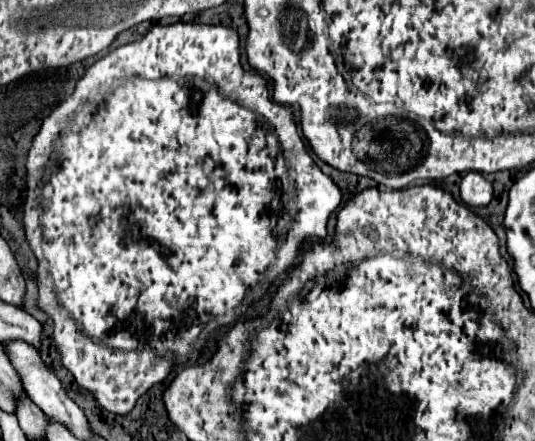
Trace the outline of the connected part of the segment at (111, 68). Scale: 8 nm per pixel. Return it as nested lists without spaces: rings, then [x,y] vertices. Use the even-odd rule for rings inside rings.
[[[190,22],[152,26],[140,40],[124,44],[112,50],[108,56],[96,61],[77,81],[75,88],[48,118],[44,118],[40,132],[32,140],[26,161],[26,200],[24,200],[22,220],[24,220],[26,242],[38,260],[36,268],[38,308],[54,322],[52,346],[58,350],[64,368],[74,376],[80,388],[88,390],[96,398],[96,402],[108,412],[126,414],[134,408],[136,400],[142,394],[146,394],[154,384],[162,382],[170,374],[170,370],[176,364],[176,358],[166,358],[168,352],[172,352],[174,356],[182,356],[182,360],[188,360],[190,356],[194,356],[198,348],[196,342],[200,340],[200,348],[196,352],[196,358],[200,358],[202,348],[208,344],[210,336],[216,330],[236,324],[242,316],[246,316],[248,310],[267,300],[270,280],[266,280],[266,272],[272,262],[278,262],[278,246],[282,246],[282,242],[288,240],[286,254],[282,254],[280,262],[282,274],[286,274],[292,270],[298,252],[304,246],[304,242],[308,242],[308,238],[312,242],[324,242],[328,238],[326,222],[328,216],[340,206],[342,192],[334,184],[334,180],[326,176],[310,156],[308,146],[304,144],[298,126],[294,122],[294,110],[290,106],[276,104],[270,98],[268,82],[254,70],[242,66],[240,38],[234,28],[190,24]],[[290,172],[296,172],[296,194],[294,194],[296,206],[286,204],[286,194],[294,190],[294,180],[290,178]],[[148,336],[150,336],[150,350],[156,352],[158,358],[148,358]],[[90,340],[96,344],[94,350],[90,350]],[[116,350],[138,352],[138,358],[128,358],[128,354],[114,354]]]

